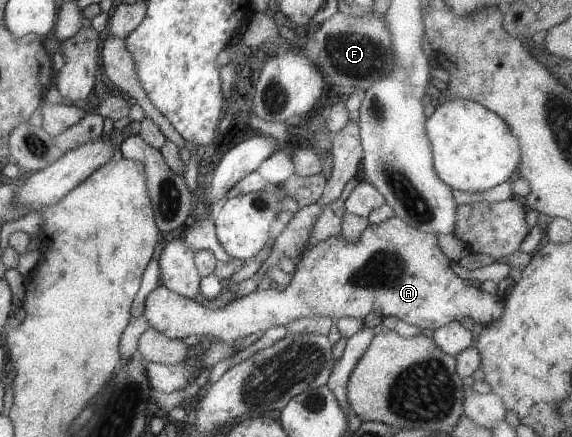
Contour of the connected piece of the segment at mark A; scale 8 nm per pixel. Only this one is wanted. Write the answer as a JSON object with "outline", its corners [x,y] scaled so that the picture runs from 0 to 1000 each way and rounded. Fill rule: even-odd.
{"outline":[[[684,497],[661,513],[643,513],[617,554],[607,554],[598,538],[579,540],[554,554],[530,574],[516,600],[509,641],[497,664],[477,659],[446,661],[397,700],[365,709],[337,684],[323,682],[299,668],[281,650],[255,677],[250,728],[257,741],[292,773],[318,776],[334,764],[364,767],[376,776],[404,785],[414,773],[435,769],[442,760],[463,760],[474,746],[491,746],[521,728],[575,725],[582,735],[598,725],[635,728],[650,709],[663,725],[685,723],[708,741],[734,753],[760,755],[783,737],[806,732],[820,723],[834,741],[848,744],[865,737],[879,714],[878,684],[864,673],[846,668],[839,657],[827,657],[809,636],[802,636],[787,611],[787,595],[771,577],[762,538],[741,533],[712,508]]]}

